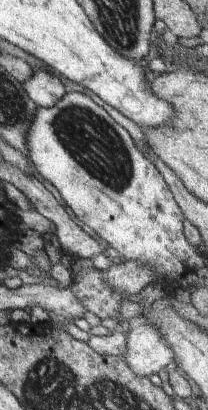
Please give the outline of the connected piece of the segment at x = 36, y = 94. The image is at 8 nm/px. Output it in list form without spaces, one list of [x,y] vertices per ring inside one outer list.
[[[42,68],[33,70],[32,76],[24,82],[23,86],[39,108],[55,106],[66,96],[62,80]]]

